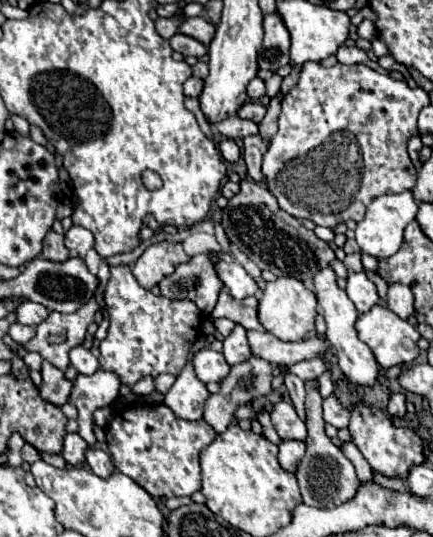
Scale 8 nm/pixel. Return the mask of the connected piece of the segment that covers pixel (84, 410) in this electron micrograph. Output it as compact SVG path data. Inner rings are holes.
M97 370L93 376L77 376L73 380L69 402L78 411L78 434L89 446L97 444L93 432L93 413L98 408L111 405L117 399L119 386L119 378L105 370Z

